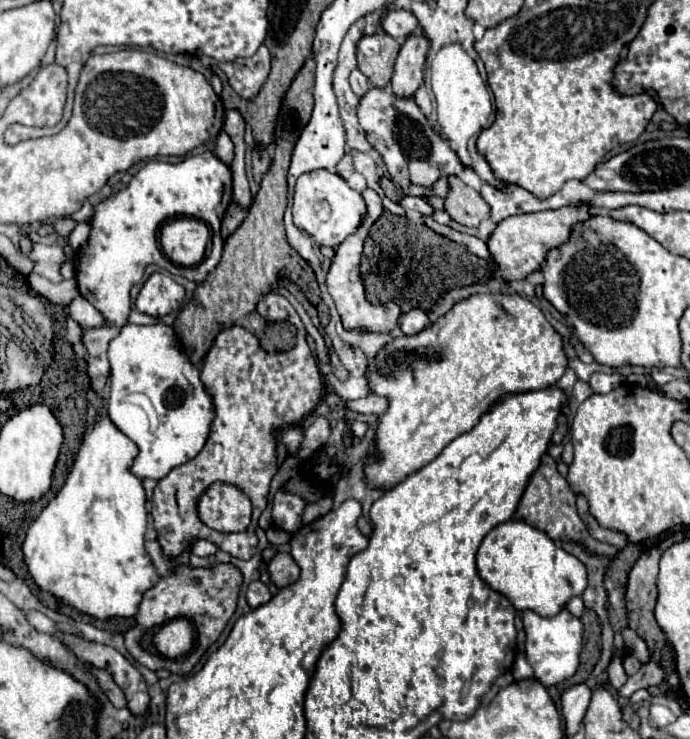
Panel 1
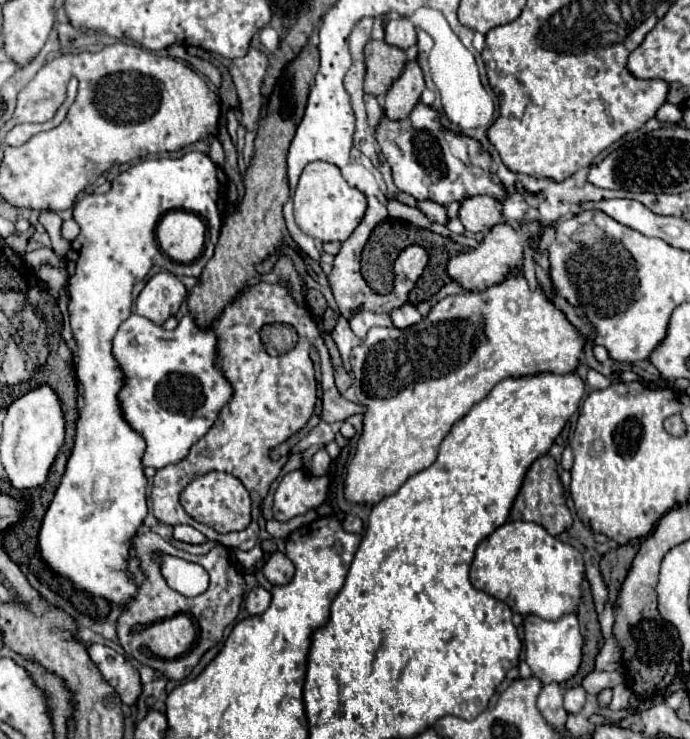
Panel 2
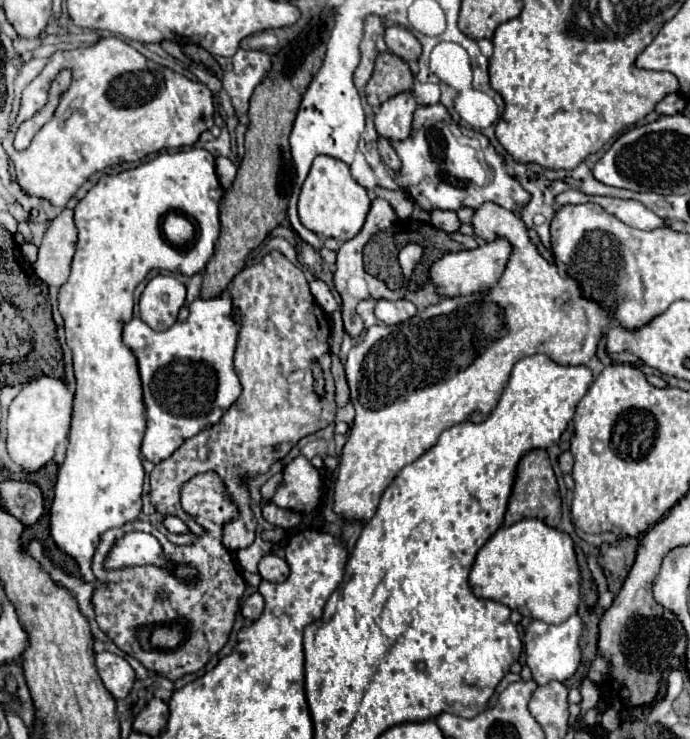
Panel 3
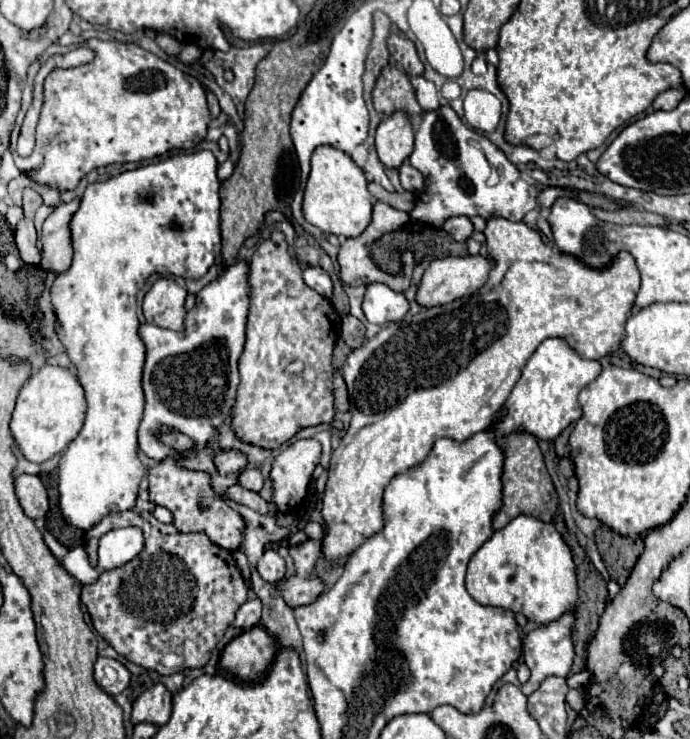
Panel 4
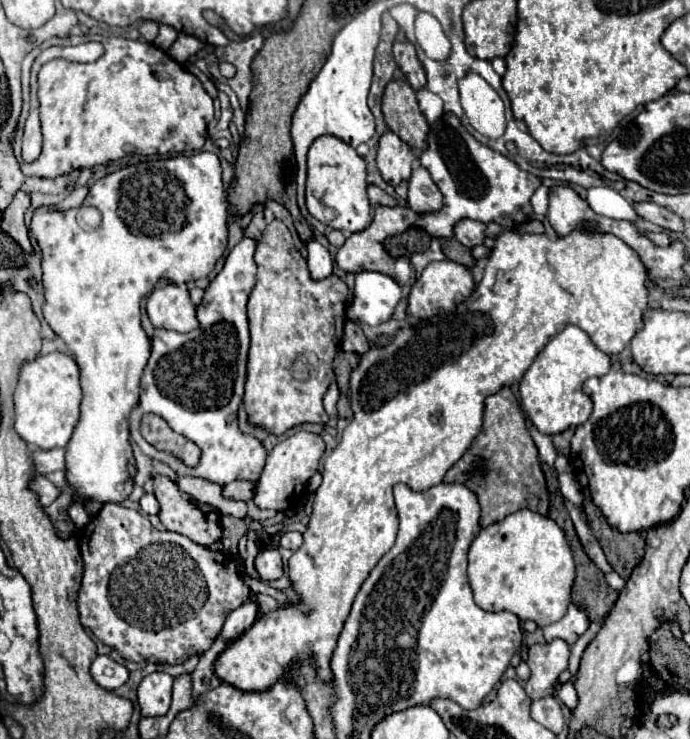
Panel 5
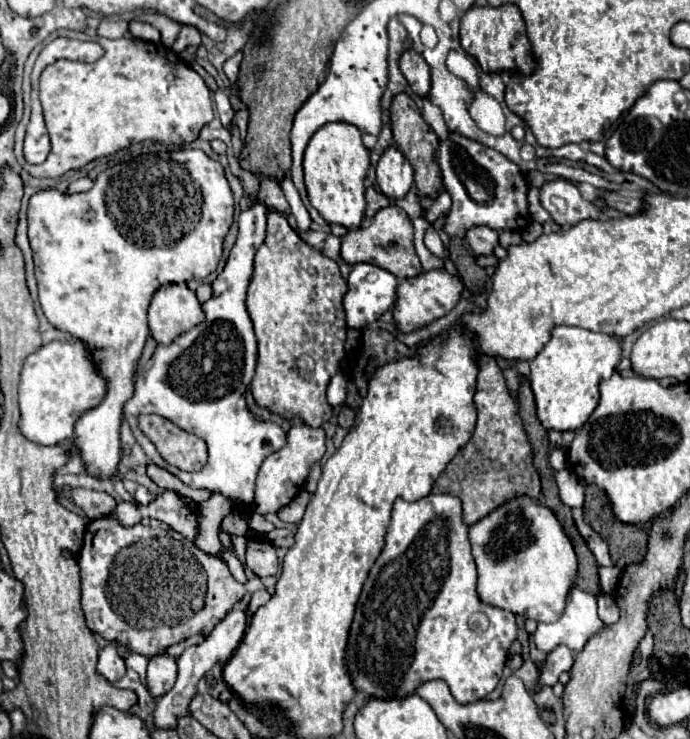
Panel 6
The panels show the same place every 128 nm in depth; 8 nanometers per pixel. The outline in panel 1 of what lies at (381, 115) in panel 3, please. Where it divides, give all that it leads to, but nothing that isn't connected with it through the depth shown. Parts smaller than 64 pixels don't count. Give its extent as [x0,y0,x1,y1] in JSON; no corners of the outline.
[390,34,428,98]

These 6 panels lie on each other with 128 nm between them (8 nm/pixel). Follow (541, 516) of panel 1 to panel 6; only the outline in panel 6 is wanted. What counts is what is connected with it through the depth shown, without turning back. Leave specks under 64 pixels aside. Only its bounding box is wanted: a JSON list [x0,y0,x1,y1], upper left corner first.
[432,354,540,526]

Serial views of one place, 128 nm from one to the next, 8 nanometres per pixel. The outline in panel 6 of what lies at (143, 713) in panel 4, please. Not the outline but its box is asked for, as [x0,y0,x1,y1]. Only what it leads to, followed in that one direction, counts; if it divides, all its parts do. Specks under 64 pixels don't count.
[148,652,178,698]

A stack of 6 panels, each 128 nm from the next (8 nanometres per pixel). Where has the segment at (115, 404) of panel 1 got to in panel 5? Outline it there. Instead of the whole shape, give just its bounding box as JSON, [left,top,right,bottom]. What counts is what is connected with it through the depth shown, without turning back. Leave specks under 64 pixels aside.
[130,236,268,486]

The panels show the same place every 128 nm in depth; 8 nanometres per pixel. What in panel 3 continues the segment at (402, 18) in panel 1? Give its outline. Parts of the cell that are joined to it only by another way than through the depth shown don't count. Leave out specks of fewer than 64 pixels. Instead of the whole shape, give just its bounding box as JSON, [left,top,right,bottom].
[384,26,422,62]

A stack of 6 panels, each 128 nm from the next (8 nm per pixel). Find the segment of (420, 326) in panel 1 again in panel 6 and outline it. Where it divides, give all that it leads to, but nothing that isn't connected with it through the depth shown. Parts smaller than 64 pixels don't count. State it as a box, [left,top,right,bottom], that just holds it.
[344,264,398,330]

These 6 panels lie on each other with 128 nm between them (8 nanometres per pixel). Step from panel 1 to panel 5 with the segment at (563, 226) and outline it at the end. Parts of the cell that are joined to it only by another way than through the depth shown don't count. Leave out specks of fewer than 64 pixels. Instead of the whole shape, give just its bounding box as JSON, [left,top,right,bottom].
[408,260,474,318]

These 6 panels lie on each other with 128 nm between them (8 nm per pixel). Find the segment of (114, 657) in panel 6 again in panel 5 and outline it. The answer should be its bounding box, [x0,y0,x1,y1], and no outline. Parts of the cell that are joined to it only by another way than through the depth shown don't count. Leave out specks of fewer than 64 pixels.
[92,656,128,690]

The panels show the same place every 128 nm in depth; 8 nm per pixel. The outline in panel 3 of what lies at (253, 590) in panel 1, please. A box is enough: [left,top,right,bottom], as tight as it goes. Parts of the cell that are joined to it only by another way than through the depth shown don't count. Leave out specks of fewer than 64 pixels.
[240,592,264,622]

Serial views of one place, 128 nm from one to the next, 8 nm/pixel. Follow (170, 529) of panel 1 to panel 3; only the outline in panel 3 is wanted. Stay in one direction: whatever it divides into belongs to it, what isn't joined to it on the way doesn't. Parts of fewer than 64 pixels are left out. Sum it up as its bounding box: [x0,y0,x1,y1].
[150,250,336,552]

